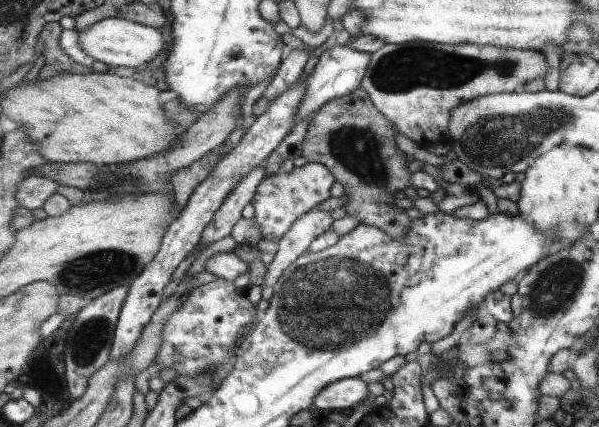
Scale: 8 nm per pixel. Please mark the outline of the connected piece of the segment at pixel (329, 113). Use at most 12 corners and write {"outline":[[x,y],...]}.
{"outline":[[360,88],[309,118],[302,157],[324,164],[358,224],[396,239],[418,198],[386,116]]}

